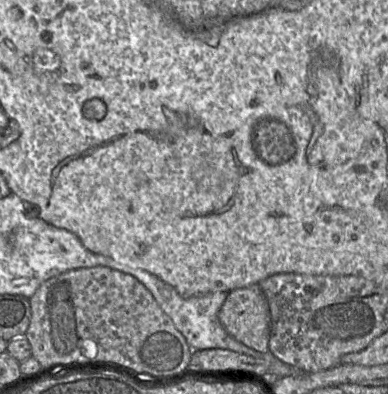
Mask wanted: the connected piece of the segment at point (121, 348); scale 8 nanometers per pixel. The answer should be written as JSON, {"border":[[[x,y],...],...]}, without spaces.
{"border":[[[105,266],[91,268],[78,268],[51,277],[40,285],[37,291],[29,298],[31,318],[25,333],[31,346],[31,356],[39,363],[41,368],[55,363],[84,362],[84,361],[112,361],[130,367],[139,372],[152,375],[170,375],[188,367],[191,361],[193,349],[188,345],[183,334],[176,328],[171,318],[162,310],[151,292],[134,276]]]}

